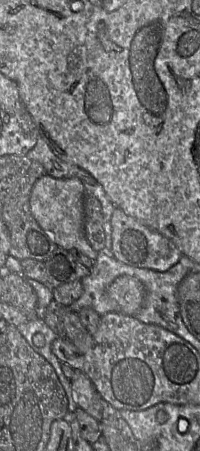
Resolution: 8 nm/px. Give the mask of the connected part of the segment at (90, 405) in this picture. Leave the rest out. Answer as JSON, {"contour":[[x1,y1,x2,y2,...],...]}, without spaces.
{"contour":[[62,364,64,375,70,379,72,397,79,408,85,410,97,421,104,416,104,401,96,391,91,380,81,371]]}

